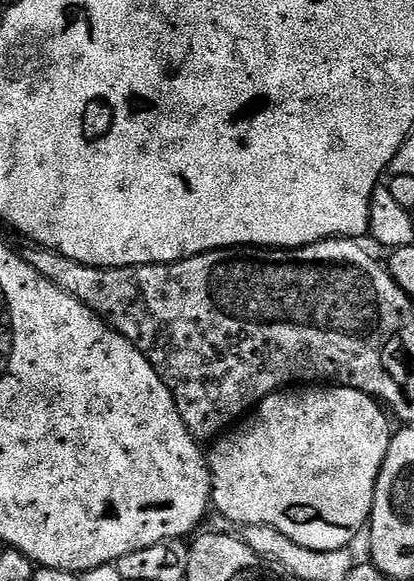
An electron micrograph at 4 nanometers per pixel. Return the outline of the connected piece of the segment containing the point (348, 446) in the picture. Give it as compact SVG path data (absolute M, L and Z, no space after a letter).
M293 385L276 391L212 444L213 452L207 455L209 474L213 476L212 506L233 523L250 527L265 523L279 529L303 549L346 550L349 542L366 530L373 514L375 485L391 438L388 418L386 408L372 395L350 387Z

